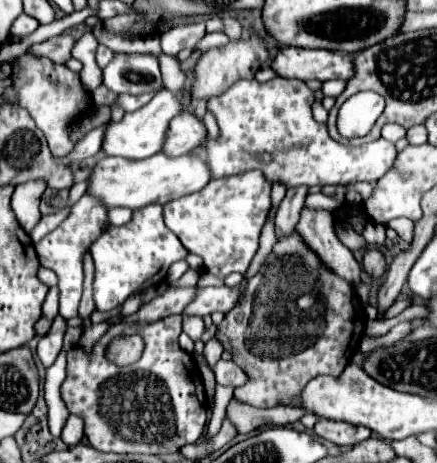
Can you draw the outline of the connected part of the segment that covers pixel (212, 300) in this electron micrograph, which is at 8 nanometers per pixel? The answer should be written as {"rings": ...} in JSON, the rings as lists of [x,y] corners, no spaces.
{"rings":[[[245,281],[239,287],[235,287],[235,289],[229,289],[226,286],[197,287],[197,295],[185,307],[183,315],[199,315],[199,317],[205,317],[205,315],[211,315],[215,311],[227,313],[237,303],[243,285],[245,285]]]}

